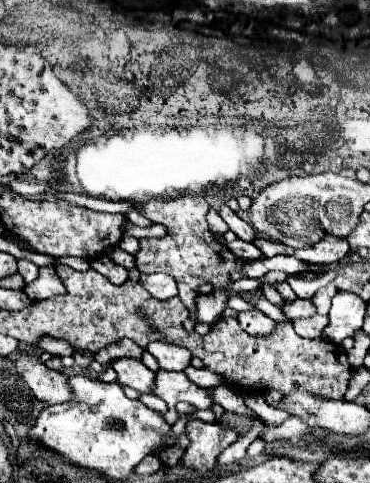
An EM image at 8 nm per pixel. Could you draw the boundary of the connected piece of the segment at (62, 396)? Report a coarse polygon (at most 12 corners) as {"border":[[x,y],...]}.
{"border":[[35,357],[17,359],[17,371],[47,405],[73,399],[67,373]]}

